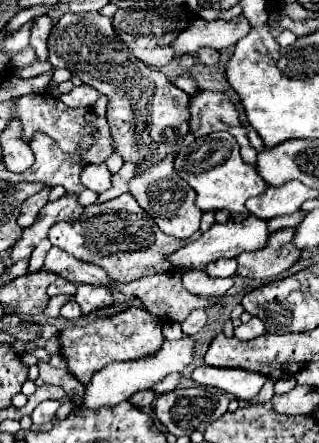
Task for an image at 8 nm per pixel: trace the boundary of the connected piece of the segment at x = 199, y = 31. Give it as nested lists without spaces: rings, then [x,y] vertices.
[[[194,17],[190,27],[172,41],[172,49],[178,55],[196,53],[200,47],[212,47],[220,51],[236,45],[244,35],[248,35],[248,31],[250,23],[244,17],[238,17],[234,21],[206,21]]]

